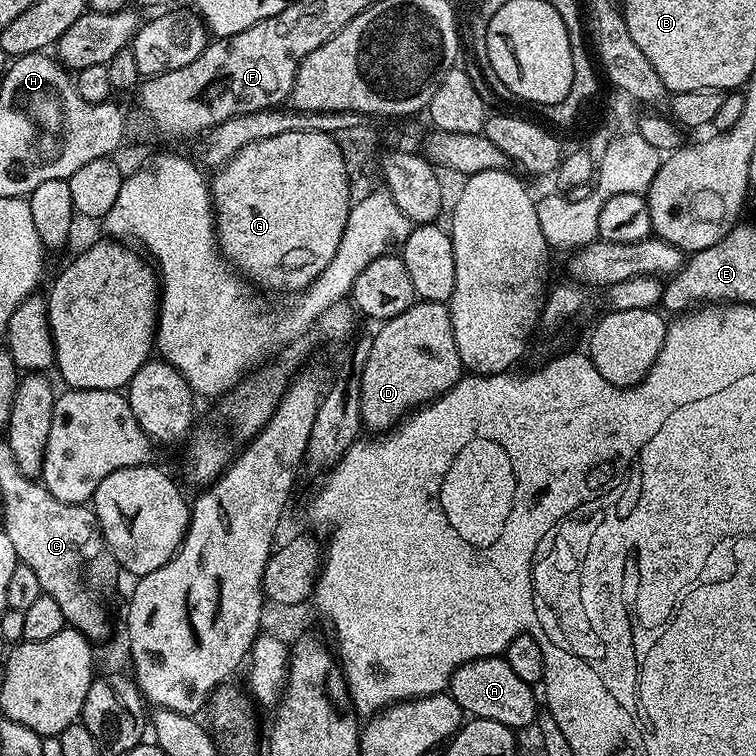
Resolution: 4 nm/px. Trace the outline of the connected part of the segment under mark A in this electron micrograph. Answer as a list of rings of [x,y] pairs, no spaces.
[[[487,656],[481,660],[471,660],[460,664],[448,683],[447,691],[458,702],[465,714],[472,718],[490,718],[502,722],[513,730],[528,728],[537,723],[538,707],[533,685],[522,682],[514,670],[510,670],[507,659],[500,656]]]

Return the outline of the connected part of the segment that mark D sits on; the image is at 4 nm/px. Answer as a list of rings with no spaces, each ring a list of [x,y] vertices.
[[[420,300],[409,306],[406,310],[402,310],[402,314],[398,314],[394,318],[383,321],[377,328],[380,329],[378,329],[377,332],[374,332],[374,335],[372,336],[370,354],[366,358],[366,366],[362,370],[362,418],[367,427],[380,428],[379,430],[391,430],[413,410],[429,404],[431,400],[436,400],[443,392],[449,392],[452,387],[460,381],[461,376],[465,375],[466,369],[462,362],[462,358],[458,354],[458,342],[454,342],[452,313],[447,303],[439,304],[438,302],[430,302],[429,300]]]

